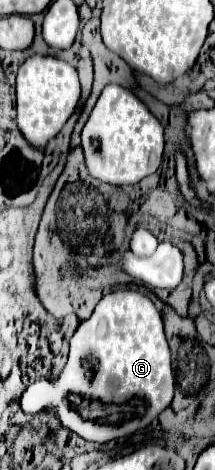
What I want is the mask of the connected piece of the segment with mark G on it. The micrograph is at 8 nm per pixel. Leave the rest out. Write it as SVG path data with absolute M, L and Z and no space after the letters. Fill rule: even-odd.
M118 289L118 291L106 293L96 305L92 317L80 323L78 331L74 333L70 341L70 359L62 375L56 381L36 381L34 385L30 385L20 397L20 405L24 413L30 413L30 415L50 407L56 411L58 419L62 421L66 429L78 433L86 441L108 443L110 439L118 439L118 437L124 437L124 435L130 435L134 431L148 427L152 419L158 417L170 405L174 397L174 383L176 381L174 381L174 371L172 371L172 361L170 361L170 347L164 337L160 311L140 291ZM90 363L96 365L94 373L90 369ZM74 391L80 391L80 395L88 397L88 405L108 405L106 415L102 413L102 419L96 419L96 421L82 417L68 401L68 395Z

